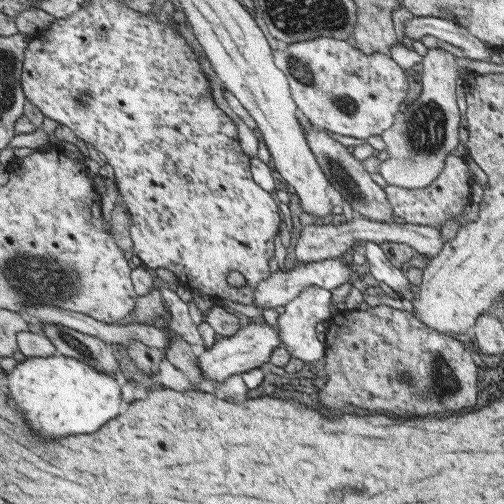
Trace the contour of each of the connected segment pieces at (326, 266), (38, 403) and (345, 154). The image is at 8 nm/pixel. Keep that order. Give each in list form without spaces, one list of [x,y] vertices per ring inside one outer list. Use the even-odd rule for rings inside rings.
[[[339,258],[322,260],[321,262],[309,262],[309,264],[296,264],[295,269],[291,271],[275,271],[271,277],[261,281],[255,289],[255,299],[253,299],[253,306],[265,309],[283,309],[287,303],[291,303],[307,290],[311,285],[317,285],[327,290],[333,290],[345,282],[351,280],[351,271],[358,272],[360,269],[356,268],[348,259],[346,264],[343,264]]]
[[[57,354],[49,357],[26,358],[9,376],[9,390],[21,408],[27,424],[45,438],[65,438],[73,434],[91,434],[119,416],[125,406],[121,400],[119,375],[105,374],[87,362]]]
[[[304,117],[302,119],[306,136],[309,137],[309,144],[311,144],[313,152],[316,152],[317,160],[320,160],[321,168],[324,168],[325,174],[329,178],[329,183],[365,219],[386,223],[391,222],[391,218],[394,216],[392,205],[385,200],[383,190],[369,180],[369,174],[361,168],[361,164],[357,162],[353,152],[349,152],[341,142],[331,138],[326,130],[324,132],[323,128],[311,124]]]

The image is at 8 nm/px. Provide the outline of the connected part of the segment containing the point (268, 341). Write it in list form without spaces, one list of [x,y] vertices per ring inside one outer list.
[[[264,321],[263,324],[252,322],[241,328],[235,335],[223,337],[216,341],[210,349],[199,357],[199,365],[205,378],[215,381],[227,381],[231,376],[259,367],[265,367],[270,363],[276,348],[281,344],[281,333],[278,326],[272,326]]]

